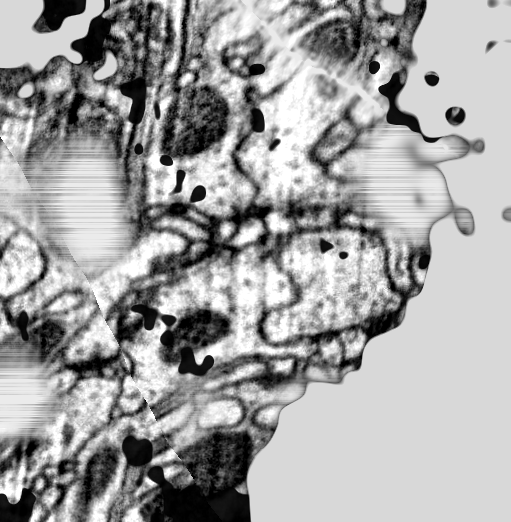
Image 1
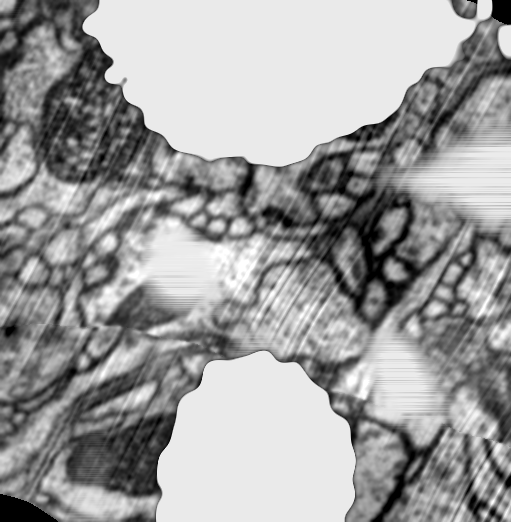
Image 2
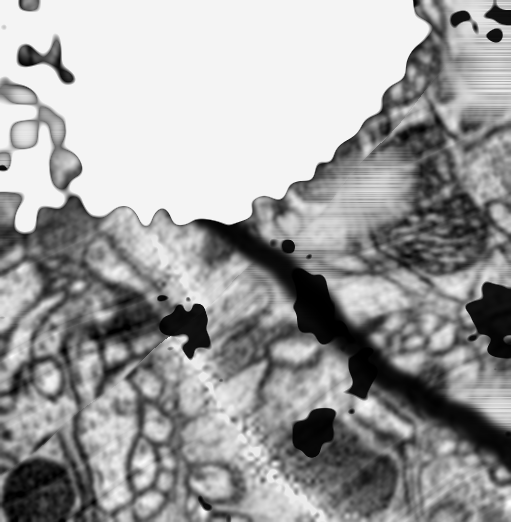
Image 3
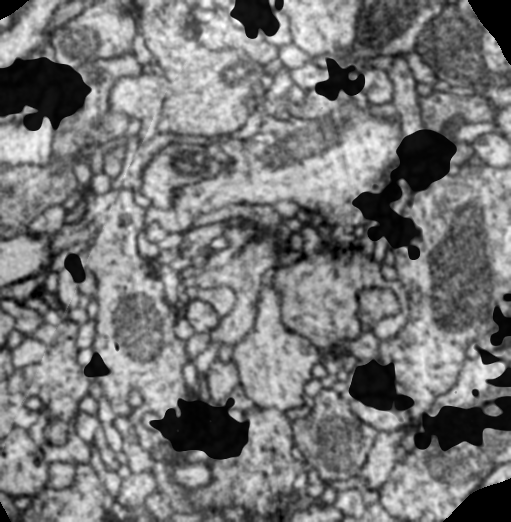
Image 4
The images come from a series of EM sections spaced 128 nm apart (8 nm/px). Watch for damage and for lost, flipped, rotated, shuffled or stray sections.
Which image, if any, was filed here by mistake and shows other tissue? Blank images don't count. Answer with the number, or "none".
4

